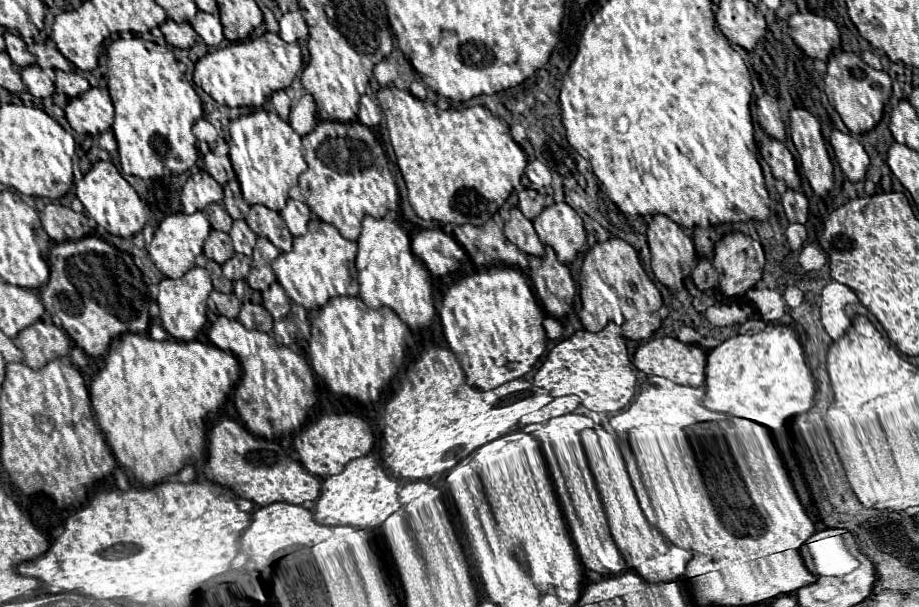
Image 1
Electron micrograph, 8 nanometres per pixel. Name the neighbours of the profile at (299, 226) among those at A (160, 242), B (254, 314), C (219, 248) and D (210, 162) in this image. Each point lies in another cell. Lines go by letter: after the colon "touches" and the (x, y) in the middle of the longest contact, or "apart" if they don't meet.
A: apart
B: apart
C: apart
D: apart

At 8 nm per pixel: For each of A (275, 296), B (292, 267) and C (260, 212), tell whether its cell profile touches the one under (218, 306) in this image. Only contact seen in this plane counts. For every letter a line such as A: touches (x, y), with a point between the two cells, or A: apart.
A: apart
B: apart
C: apart

